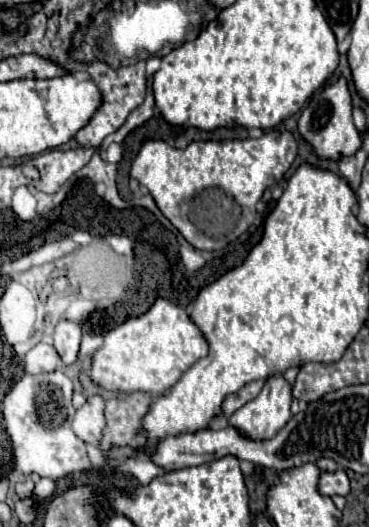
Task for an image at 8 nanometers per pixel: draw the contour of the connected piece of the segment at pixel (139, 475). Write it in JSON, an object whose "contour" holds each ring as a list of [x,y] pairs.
{"contour":[[[133,458],[123,464],[117,464],[125,474],[133,474],[141,486],[147,486],[153,478],[167,474],[165,468],[159,468],[157,464],[151,464],[149,458]]]}

